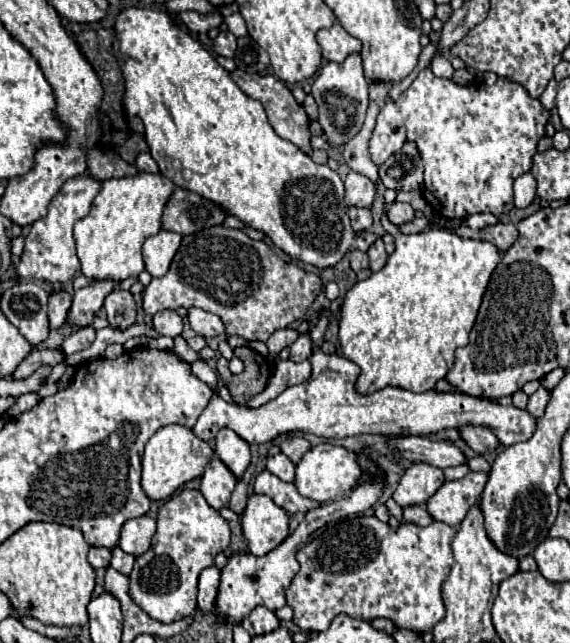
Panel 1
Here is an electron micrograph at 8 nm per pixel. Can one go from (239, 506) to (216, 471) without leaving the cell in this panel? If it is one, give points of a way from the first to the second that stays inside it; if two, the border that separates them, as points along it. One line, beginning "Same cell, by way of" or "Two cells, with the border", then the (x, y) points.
Two cells, with the border (228, 506), (232, 491), (234, 491), (236, 483), (238, 483), (239, 480)

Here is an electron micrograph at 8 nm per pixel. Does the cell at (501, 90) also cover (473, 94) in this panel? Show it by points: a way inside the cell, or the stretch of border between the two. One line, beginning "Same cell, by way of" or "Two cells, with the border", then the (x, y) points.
Same cell, by way of (487, 96)

